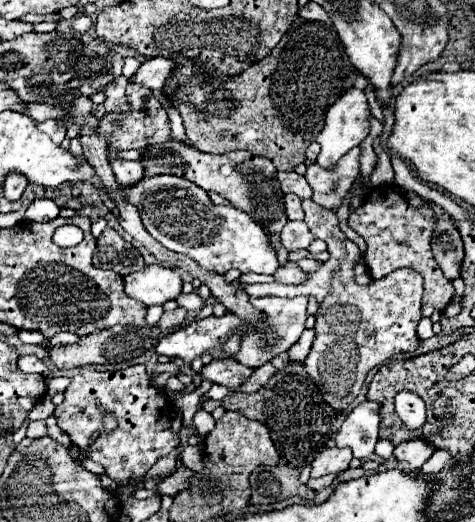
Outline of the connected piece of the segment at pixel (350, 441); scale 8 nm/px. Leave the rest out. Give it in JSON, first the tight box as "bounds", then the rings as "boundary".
{"bounds":[336,402,380,458],"boundary":[[[362,402],[354,406],[336,436],[336,446],[348,446],[354,452],[354,458],[368,458],[374,454],[378,442],[378,424],[380,424],[380,406],[376,402]]]}

